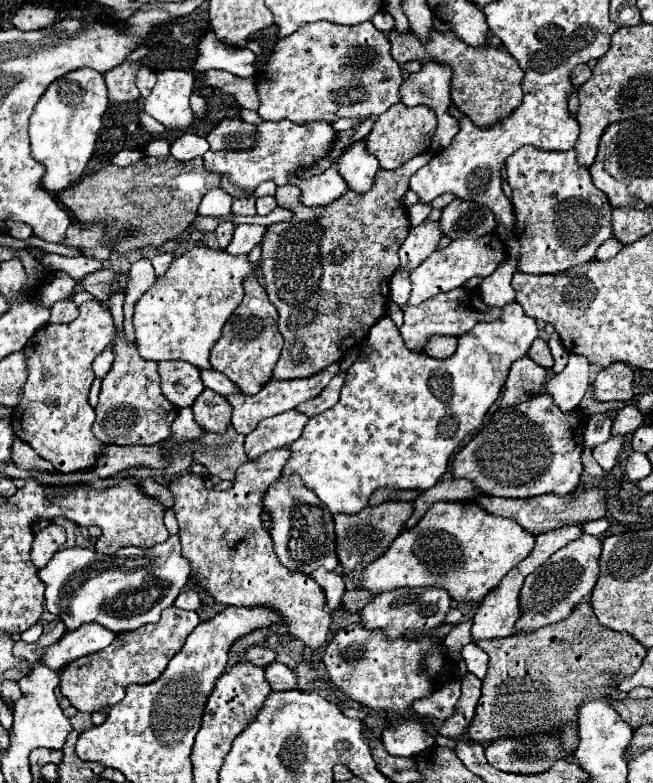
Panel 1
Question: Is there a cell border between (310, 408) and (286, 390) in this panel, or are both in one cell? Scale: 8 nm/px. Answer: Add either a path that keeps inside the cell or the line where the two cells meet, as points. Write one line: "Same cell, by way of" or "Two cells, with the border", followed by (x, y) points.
Two cells, with the border (296, 410), (298, 405), (317, 397), (324, 390), (324, 387), (330, 383), (332, 377), (340, 370)

